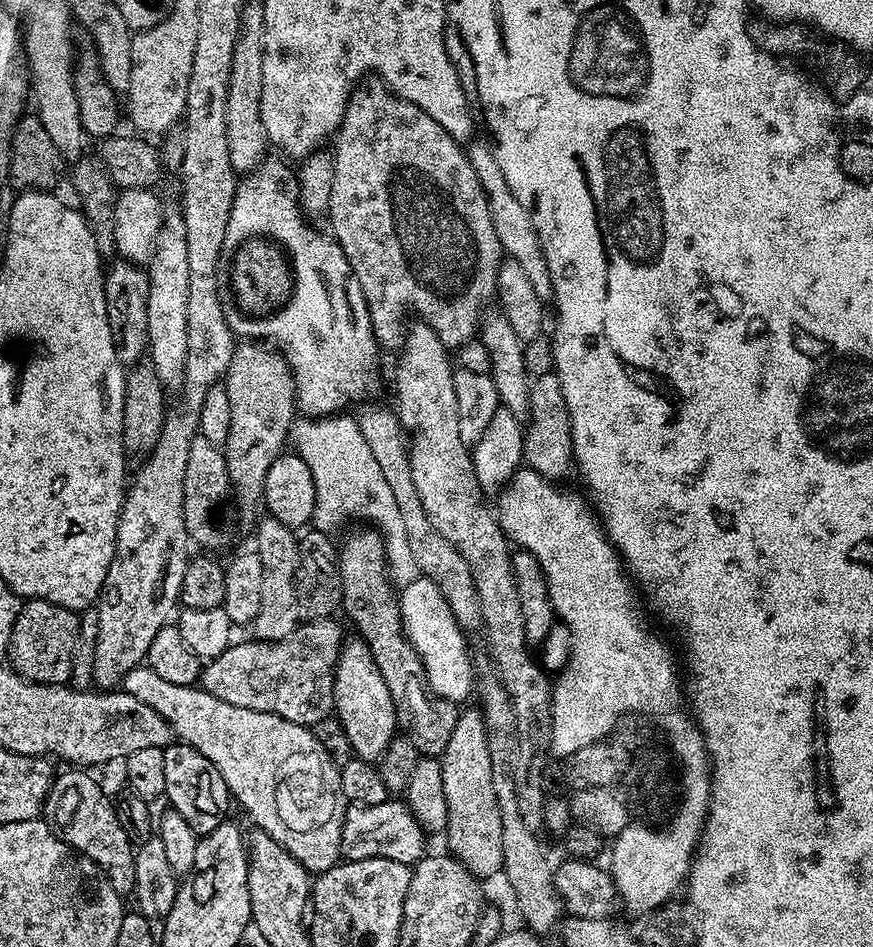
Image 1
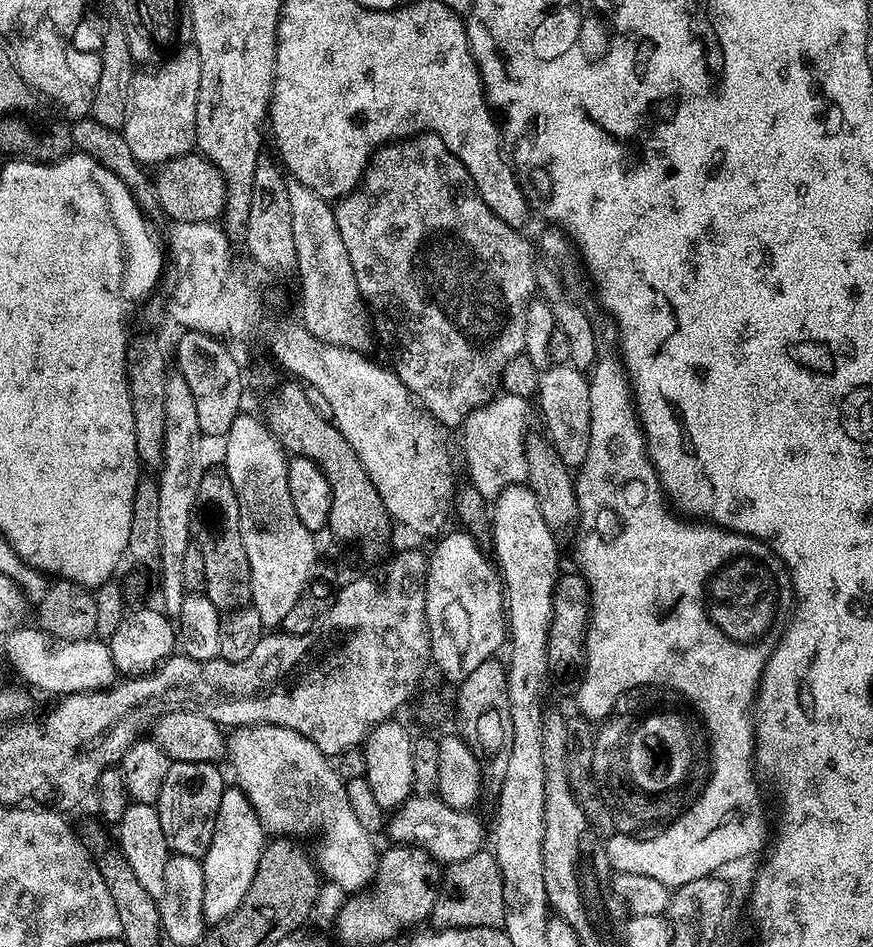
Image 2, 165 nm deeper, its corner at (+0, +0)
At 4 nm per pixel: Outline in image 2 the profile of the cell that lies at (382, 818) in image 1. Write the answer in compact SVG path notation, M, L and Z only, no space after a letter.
M413 794L387 817L386 836L389 836L392 844L410 844L414 848L426 850L441 865L447 866L462 862L462 858L470 858L470 854L478 854L485 847L484 824L476 814L472 810L454 810L435 794Z

